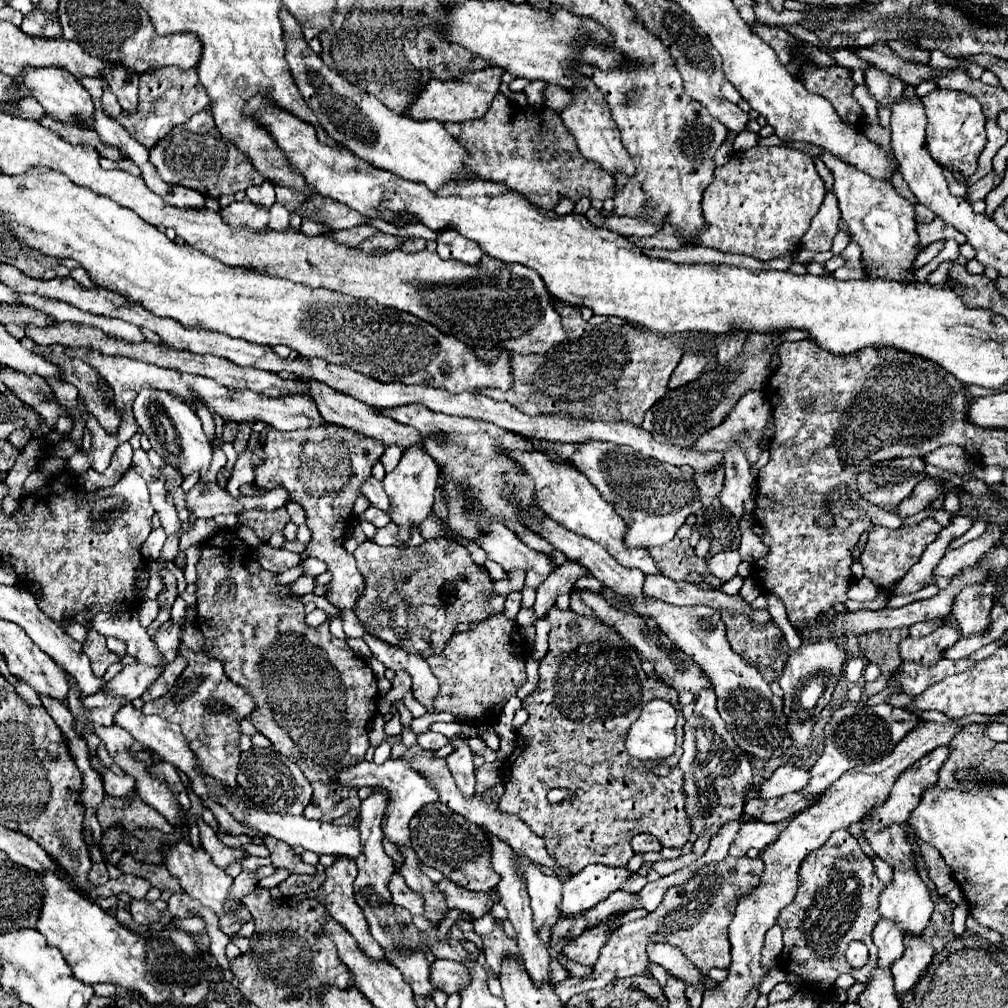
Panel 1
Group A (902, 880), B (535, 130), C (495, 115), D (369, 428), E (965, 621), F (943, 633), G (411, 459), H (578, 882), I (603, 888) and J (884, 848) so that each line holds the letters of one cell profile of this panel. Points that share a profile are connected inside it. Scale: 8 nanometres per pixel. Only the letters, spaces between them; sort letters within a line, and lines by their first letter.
A
B C
D
E
F
G
H I
J

